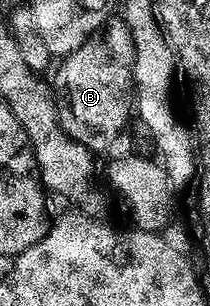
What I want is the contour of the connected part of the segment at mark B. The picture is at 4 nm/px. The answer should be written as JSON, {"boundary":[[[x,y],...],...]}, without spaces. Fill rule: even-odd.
{"boundary":[[[114,17],[100,32],[89,37],[80,49],[74,50],[61,62],[63,65],[56,79],[56,85],[60,89],[58,119],[69,139],[82,144],[92,153],[99,153],[98,151],[106,150],[121,135],[134,111],[134,59],[134,38],[131,36],[130,27],[123,18]]]}

